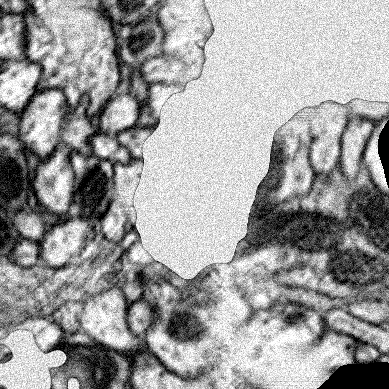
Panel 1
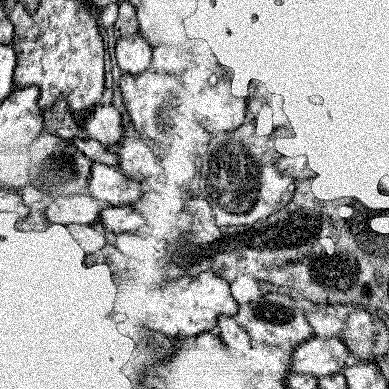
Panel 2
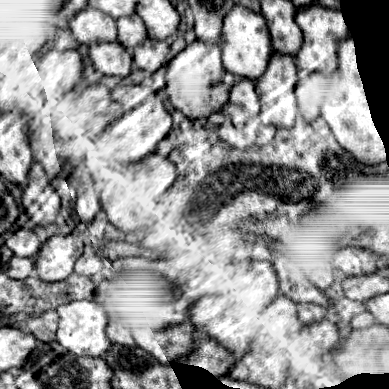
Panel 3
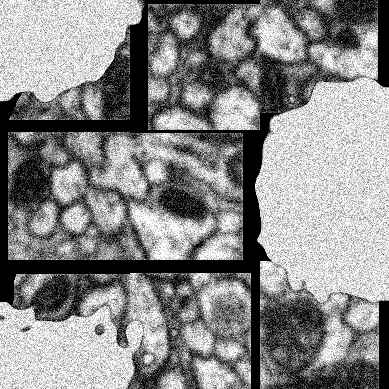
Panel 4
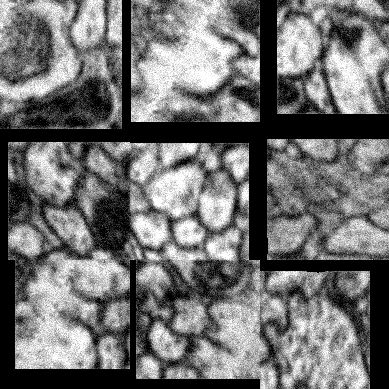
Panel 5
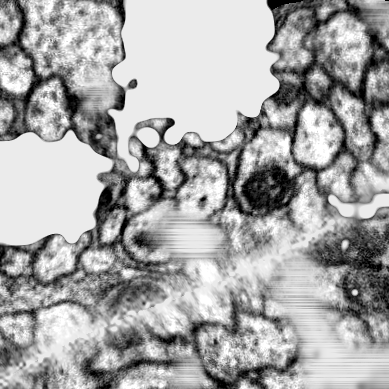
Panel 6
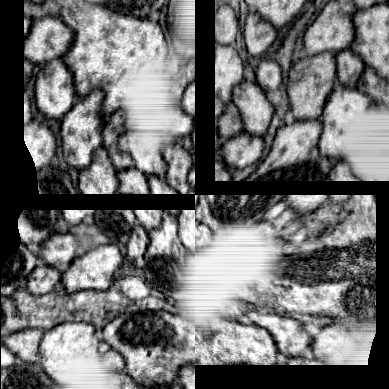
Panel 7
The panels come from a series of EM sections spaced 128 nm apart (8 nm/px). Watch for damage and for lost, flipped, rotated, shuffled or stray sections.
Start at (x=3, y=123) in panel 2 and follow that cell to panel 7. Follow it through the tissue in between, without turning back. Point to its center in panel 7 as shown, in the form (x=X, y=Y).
(x=81, y=132)

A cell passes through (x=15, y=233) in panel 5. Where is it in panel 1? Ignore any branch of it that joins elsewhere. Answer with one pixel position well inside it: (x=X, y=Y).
(x=31, y=227)

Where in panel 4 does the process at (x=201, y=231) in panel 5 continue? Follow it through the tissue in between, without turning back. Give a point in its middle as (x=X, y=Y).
(x=229, y=351)

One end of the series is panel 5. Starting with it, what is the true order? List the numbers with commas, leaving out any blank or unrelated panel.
5, 2, 4, 1, 3, 6, 7

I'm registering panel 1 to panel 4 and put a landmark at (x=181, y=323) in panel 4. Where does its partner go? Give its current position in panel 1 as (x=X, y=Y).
(x=137, y=58)

